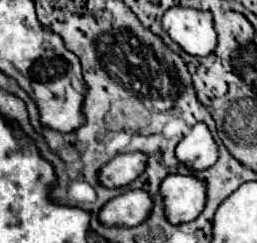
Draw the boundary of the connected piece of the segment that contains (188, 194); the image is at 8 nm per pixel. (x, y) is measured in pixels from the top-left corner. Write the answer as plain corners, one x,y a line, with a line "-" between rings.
167,175
161,183
165,213
173,225
189,223
199,217
207,203
207,181
195,175

